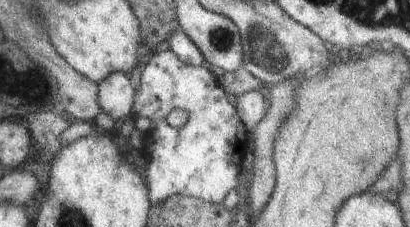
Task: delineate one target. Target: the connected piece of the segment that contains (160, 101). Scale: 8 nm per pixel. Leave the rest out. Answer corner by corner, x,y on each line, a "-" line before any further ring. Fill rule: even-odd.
171,51
155,52
139,74
139,90
135,92
134,118
149,118
153,127
145,134
143,158
147,166
147,192
152,206
163,204
173,194
189,195
208,203
222,204
225,195
239,186
242,162
248,152
249,132
240,119
236,107
227,100
226,91
217,77
201,66
181,62
-
173,108
188,112
187,122
180,128
173,128
165,121
166,114

